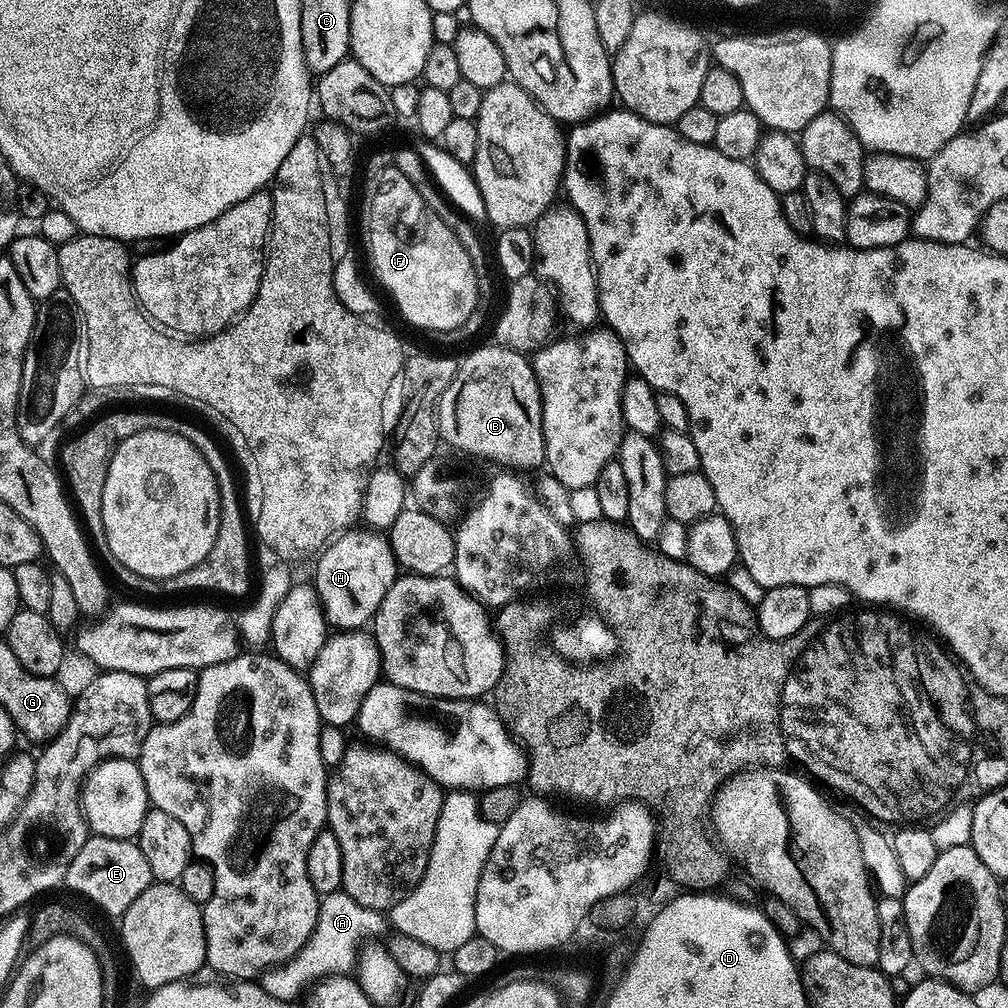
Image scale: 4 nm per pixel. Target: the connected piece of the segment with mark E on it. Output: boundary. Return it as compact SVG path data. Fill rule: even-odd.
M89 835L84 845L74 855L69 868L65 871L63 883L69 890L80 897L88 892L92 900L99 900L103 904L101 913L106 916L119 918L124 911L142 894L142 890L153 884L152 871L146 862L146 854L142 854L139 843L132 840L119 840L105 836Z

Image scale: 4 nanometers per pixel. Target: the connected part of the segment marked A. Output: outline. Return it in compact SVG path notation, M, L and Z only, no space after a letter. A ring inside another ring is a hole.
M343 889L321 897L318 922L315 923L315 930L311 932L306 945L286 963L263 973L260 978L261 988L275 1000L291 1002L329 976L349 975L359 961L361 942L382 935L388 928L385 919L387 917L383 913L363 907Z

